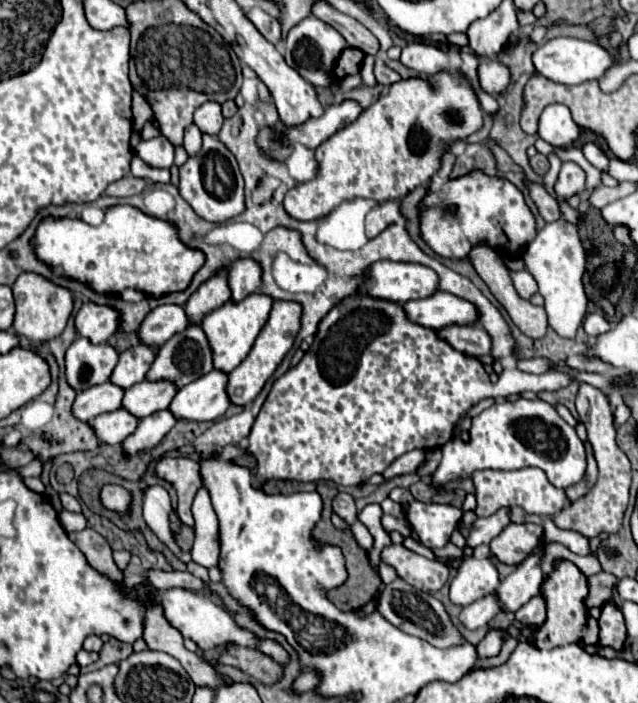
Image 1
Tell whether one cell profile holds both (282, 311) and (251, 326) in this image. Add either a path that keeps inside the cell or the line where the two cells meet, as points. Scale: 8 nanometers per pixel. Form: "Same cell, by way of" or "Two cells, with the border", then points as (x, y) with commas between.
Two cells, with the border (228, 375), (249, 355), (257, 336), (259, 336), (259, 332), (261, 332), (267, 320), (269, 320), (274, 299)

